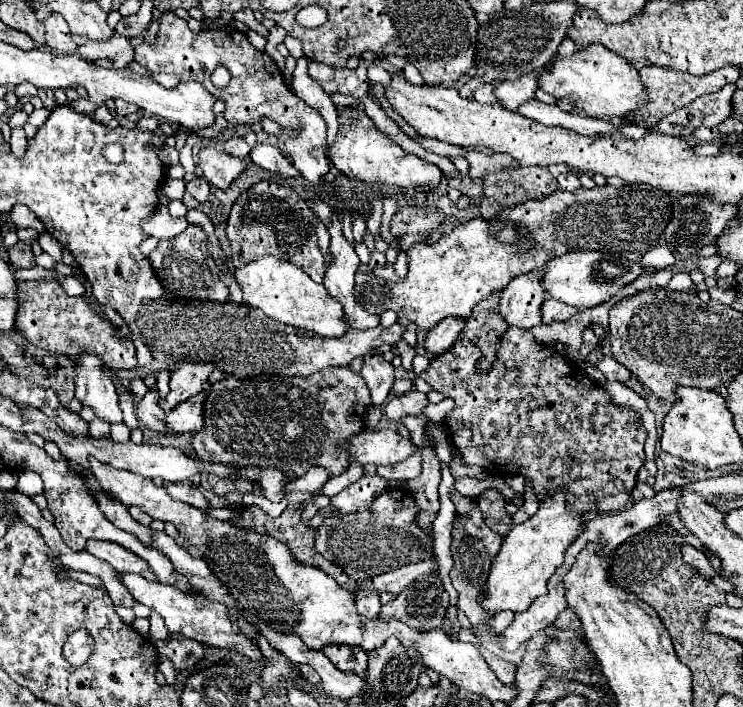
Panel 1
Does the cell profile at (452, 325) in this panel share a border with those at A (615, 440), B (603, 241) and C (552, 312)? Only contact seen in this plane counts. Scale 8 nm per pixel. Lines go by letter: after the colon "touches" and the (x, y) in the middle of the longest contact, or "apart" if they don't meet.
A: touches (452, 346)
B: touches (447, 317)
C: apart

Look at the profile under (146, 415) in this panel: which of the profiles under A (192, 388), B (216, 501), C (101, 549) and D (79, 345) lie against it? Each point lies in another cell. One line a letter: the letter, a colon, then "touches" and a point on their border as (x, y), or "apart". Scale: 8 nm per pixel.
A: touches (161, 407)
B: apart
C: apart
D: apart

